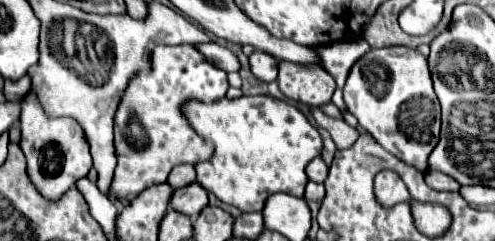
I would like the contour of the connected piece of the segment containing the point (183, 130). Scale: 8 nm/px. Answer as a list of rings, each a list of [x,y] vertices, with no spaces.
[[[192,44],[156,46],[150,60],[150,70],[138,72],[130,80],[116,108],[114,146],[118,166],[110,192],[110,200],[114,204],[124,196],[138,196],[142,190],[166,182],[174,166],[204,162],[214,154],[212,142],[198,136],[182,114],[182,106],[190,100],[204,104],[222,100],[228,90],[228,74],[210,64]]]

